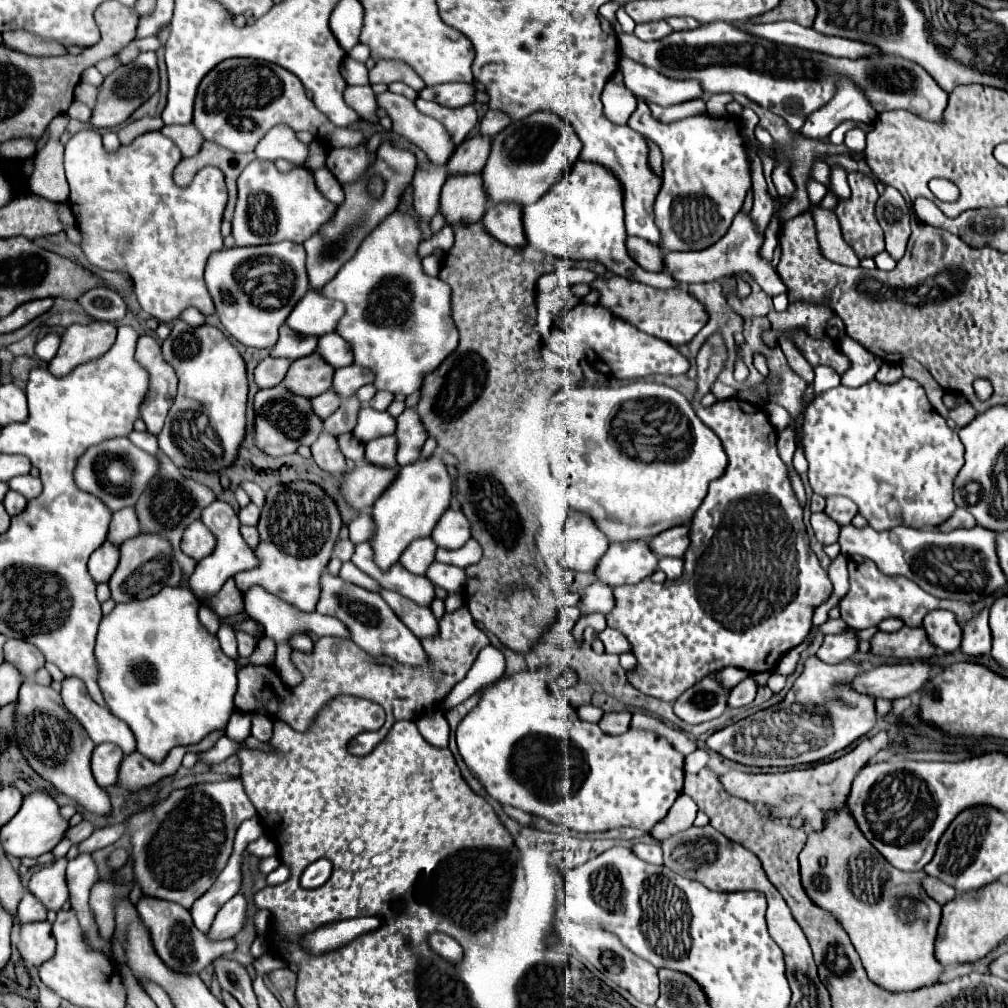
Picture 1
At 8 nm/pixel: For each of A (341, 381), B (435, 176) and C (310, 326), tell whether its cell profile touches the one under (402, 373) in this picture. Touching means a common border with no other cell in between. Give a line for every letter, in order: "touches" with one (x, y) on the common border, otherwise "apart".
A: touches (367, 368)
B: touches (415, 215)
C: touches (335, 300)

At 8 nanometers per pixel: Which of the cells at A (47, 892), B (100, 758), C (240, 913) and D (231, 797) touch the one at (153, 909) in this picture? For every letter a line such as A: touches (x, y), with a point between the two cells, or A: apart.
A: apart
B: apart
C: touches (218, 939)
D: touches (168, 901)

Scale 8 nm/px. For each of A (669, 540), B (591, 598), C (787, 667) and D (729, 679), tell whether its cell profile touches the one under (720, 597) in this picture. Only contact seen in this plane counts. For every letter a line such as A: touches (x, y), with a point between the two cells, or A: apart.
A: touches (689, 540)
B: touches (615, 601)
C: touches (786, 652)
D: touches (733, 666)

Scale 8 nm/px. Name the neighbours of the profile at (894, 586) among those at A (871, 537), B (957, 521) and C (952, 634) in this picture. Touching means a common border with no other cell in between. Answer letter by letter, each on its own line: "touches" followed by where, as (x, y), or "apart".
A: touches (908, 578)
B: apart
C: touches (941, 608)

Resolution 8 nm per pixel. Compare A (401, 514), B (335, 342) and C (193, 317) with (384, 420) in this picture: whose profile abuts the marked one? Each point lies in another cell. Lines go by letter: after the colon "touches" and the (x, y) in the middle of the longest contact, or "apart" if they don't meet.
A: apart
B: apart
C: apart

